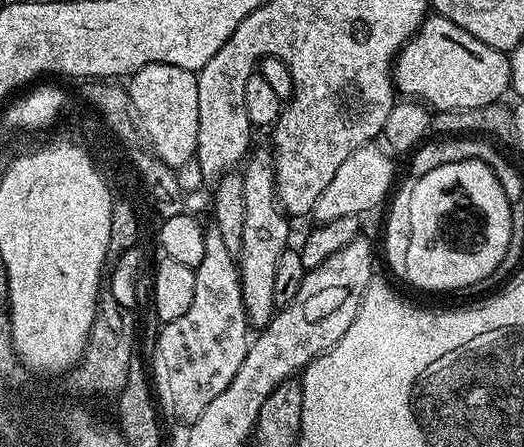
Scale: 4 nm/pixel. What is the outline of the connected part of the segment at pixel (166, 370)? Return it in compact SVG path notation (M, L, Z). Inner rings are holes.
M215 228L204 231L206 252L202 256L202 264L194 267L194 300L190 300L190 308L178 316L178 320L170 320L159 327L155 335L156 347L152 350L152 370L150 366L150 382L154 387L154 398L159 409L165 414L173 414L181 418L184 424L195 422L202 412L206 412L210 400L215 400L234 380L234 372L242 368L242 360L248 351L250 327L244 311L242 288L240 287L240 268L237 255L231 254L222 240L222 235Z

